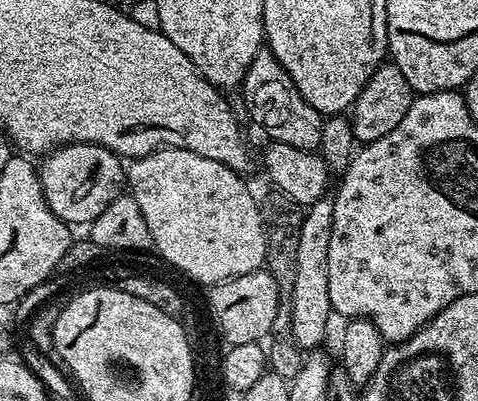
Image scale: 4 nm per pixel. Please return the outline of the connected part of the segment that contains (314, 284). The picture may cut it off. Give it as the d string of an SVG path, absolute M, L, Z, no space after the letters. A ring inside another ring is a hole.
M334 199L313 202L304 211L301 239L297 245L297 275L293 282L293 326L291 336L300 350L315 350L327 336L327 323L333 319L329 302L329 238L333 238Z

